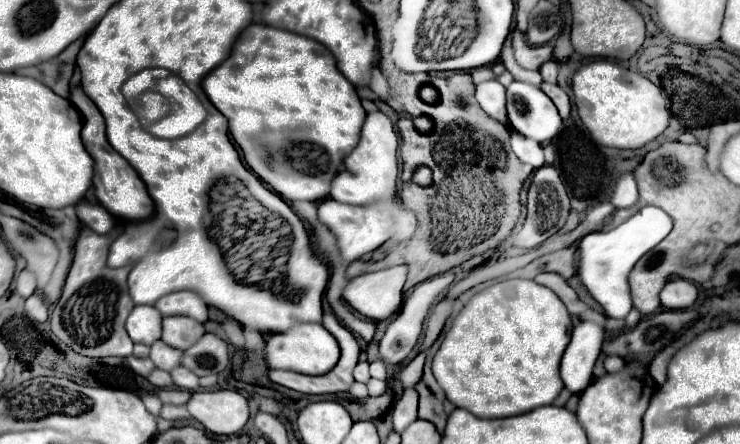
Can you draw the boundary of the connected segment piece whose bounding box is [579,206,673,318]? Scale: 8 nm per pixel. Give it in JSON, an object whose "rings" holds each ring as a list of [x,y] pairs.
{"rings":[[[645,206],[621,226],[607,232],[591,232],[579,242],[579,252],[581,252],[579,276],[587,286],[589,294],[603,306],[609,318],[625,318],[629,314],[633,302],[631,302],[627,274],[633,270],[639,258],[645,256],[649,250],[653,250],[671,230],[673,230],[673,220],[665,210],[657,206]]]}

